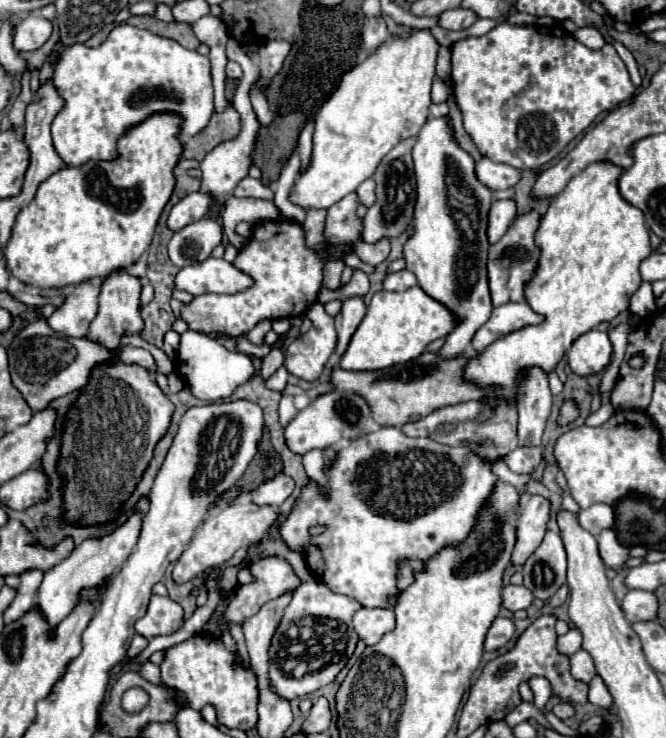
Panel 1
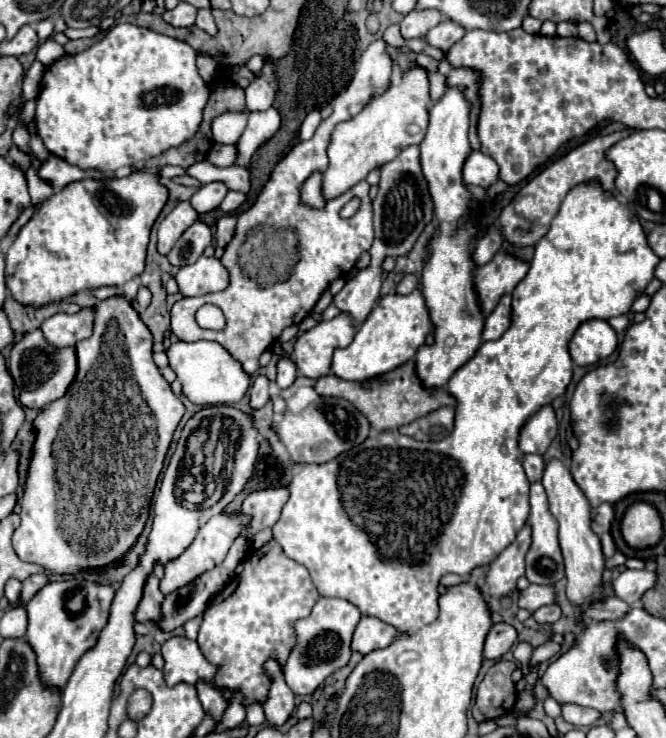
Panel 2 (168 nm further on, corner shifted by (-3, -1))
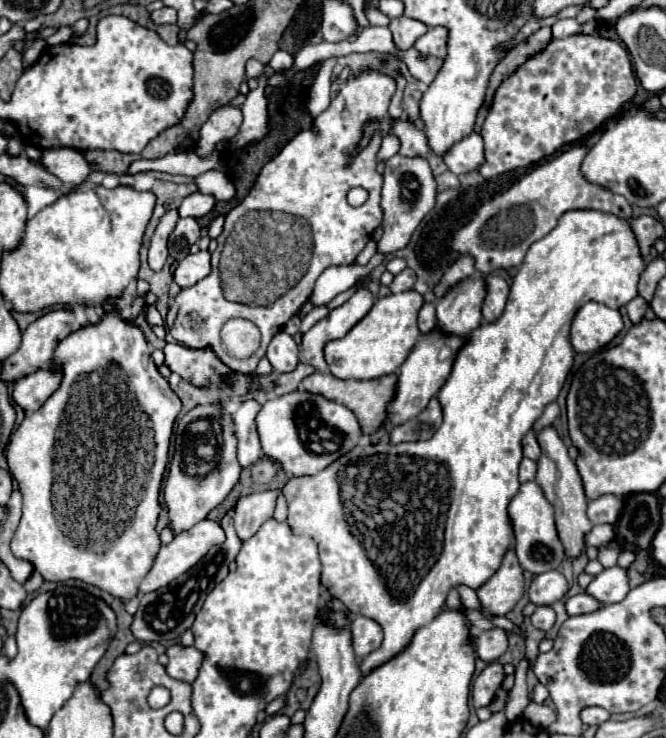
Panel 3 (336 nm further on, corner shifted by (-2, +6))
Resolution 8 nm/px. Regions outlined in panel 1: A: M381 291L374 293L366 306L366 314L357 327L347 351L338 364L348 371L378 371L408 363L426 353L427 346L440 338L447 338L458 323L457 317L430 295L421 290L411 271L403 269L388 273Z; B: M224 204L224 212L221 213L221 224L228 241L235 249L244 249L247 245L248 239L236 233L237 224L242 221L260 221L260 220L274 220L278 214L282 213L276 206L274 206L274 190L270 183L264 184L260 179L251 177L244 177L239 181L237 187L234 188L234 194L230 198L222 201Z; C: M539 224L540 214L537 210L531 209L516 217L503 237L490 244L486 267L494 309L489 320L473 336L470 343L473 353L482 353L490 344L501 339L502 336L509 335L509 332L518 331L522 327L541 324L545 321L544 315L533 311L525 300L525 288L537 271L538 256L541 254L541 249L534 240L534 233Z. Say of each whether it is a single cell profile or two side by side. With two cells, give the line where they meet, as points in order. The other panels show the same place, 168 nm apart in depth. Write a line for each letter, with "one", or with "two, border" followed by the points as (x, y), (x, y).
A: two, border (418, 284), (400, 291), (382, 290)
B: two, border (233, 195), (237, 197), (250, 196), (273, 202)
C: two, border (525, 302), (505, 302), (494, 307)

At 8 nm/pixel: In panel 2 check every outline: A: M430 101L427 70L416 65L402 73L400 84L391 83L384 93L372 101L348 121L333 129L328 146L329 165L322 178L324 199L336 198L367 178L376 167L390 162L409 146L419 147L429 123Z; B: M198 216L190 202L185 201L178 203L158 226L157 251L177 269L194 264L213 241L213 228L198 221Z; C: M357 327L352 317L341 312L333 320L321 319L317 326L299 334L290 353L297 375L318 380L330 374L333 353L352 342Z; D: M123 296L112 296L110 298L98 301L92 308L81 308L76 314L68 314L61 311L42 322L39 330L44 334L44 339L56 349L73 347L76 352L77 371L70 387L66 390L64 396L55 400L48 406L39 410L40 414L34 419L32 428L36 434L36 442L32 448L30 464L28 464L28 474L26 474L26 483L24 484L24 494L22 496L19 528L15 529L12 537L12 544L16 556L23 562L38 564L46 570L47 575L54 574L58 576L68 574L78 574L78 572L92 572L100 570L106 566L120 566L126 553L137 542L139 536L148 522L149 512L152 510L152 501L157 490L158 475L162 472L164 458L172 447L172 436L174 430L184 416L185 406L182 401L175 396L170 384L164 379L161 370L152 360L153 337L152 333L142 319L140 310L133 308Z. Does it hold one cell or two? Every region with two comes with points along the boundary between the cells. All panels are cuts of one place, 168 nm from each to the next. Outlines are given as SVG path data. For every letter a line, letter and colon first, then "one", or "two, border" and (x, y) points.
A: one
B: two, border (197, 220), (175, 241), (167, 256)
C: one
D: two, border (93, 309), (91, 333), (73, 347)

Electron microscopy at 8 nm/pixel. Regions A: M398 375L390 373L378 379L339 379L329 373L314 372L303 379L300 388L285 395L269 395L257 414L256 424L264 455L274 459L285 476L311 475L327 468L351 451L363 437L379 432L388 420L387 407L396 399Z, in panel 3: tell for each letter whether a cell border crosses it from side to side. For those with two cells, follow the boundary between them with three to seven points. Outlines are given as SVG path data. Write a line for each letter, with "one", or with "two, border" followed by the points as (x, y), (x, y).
A: two, border (301, 387), (344, 404), (360, 424), (360, 429), (364, 436)

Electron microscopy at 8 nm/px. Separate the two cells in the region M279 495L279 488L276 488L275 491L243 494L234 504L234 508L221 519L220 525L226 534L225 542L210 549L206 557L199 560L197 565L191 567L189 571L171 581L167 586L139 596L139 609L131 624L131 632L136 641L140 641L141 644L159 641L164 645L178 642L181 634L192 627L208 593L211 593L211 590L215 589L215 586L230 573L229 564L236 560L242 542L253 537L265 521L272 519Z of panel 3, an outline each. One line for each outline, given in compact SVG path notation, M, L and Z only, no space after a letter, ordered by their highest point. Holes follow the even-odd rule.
M279 488L275 491L257 491L243 494L234 504L233 524L242 542L253 537L265 521L272 519L280 495Z
M232 509L220 522L226 534L225 542L210 549L206 557L199 560L197 565L191 567L189 571L171 581L167 586L139 596L139 609L131 624L131 632L136 641L140 641L141 644L155 641L164 645L172 644L178 642L181 634L192 627L208 593L211 593L211 590L227 577L230 573L229 564L236 560L241 550L242 541L236 533L233 516L234 510Z

